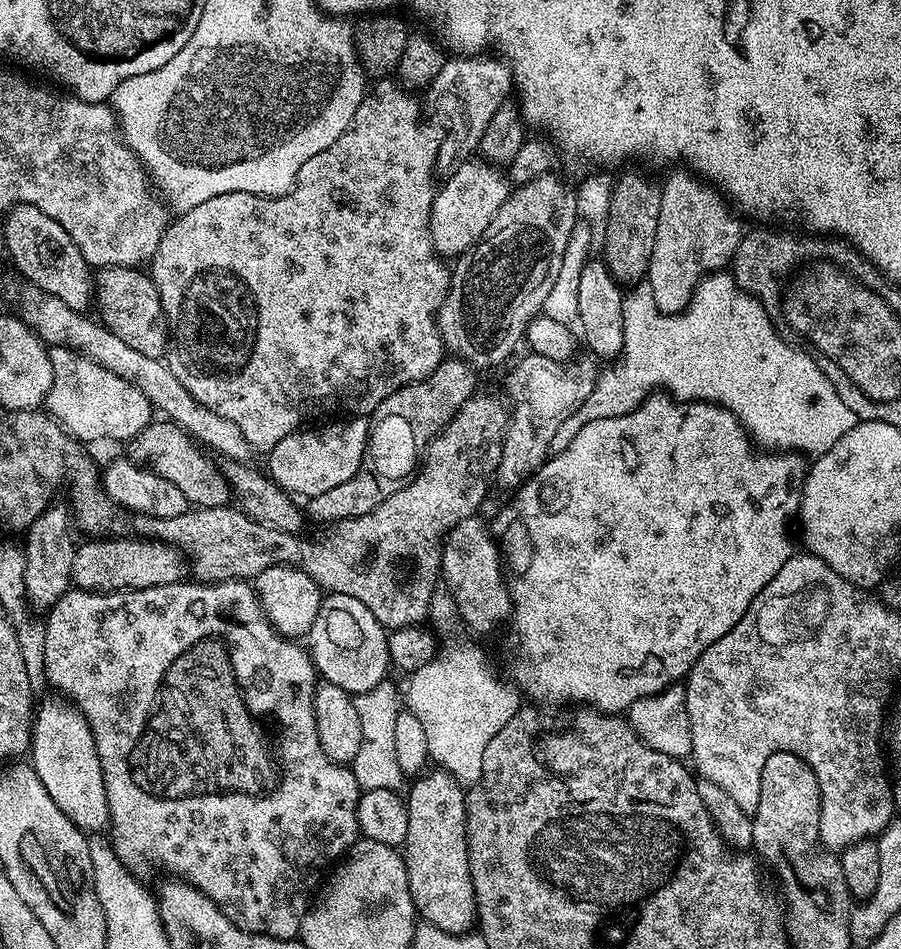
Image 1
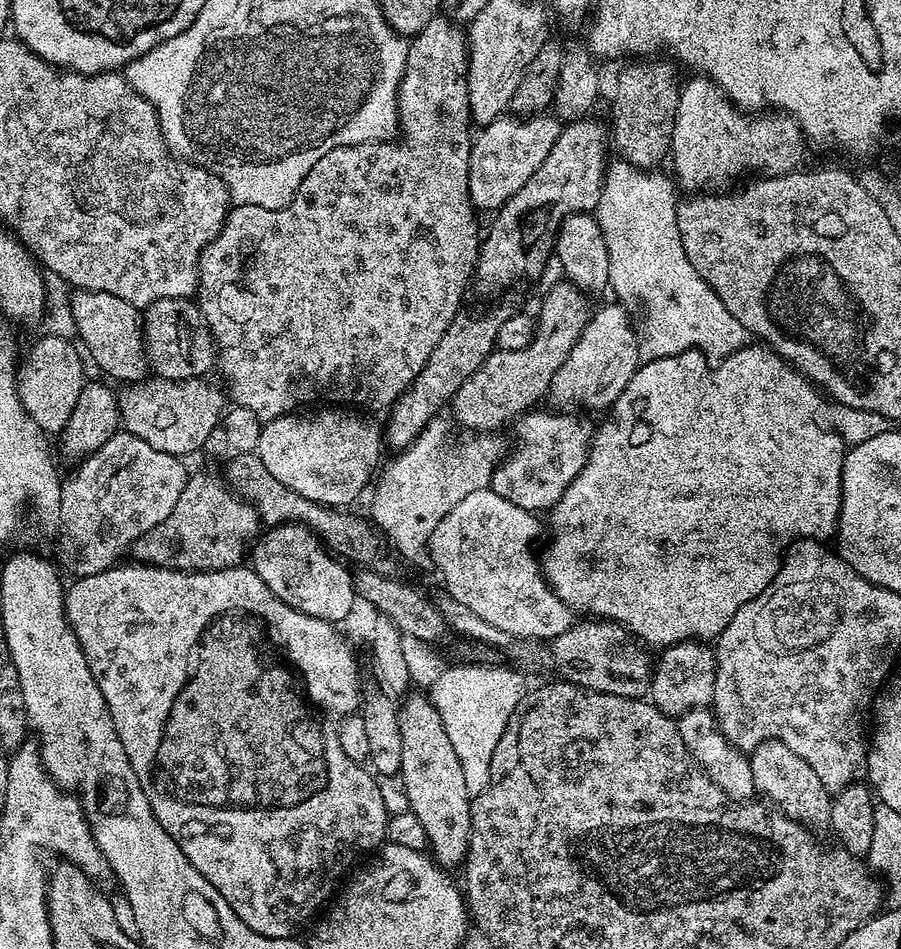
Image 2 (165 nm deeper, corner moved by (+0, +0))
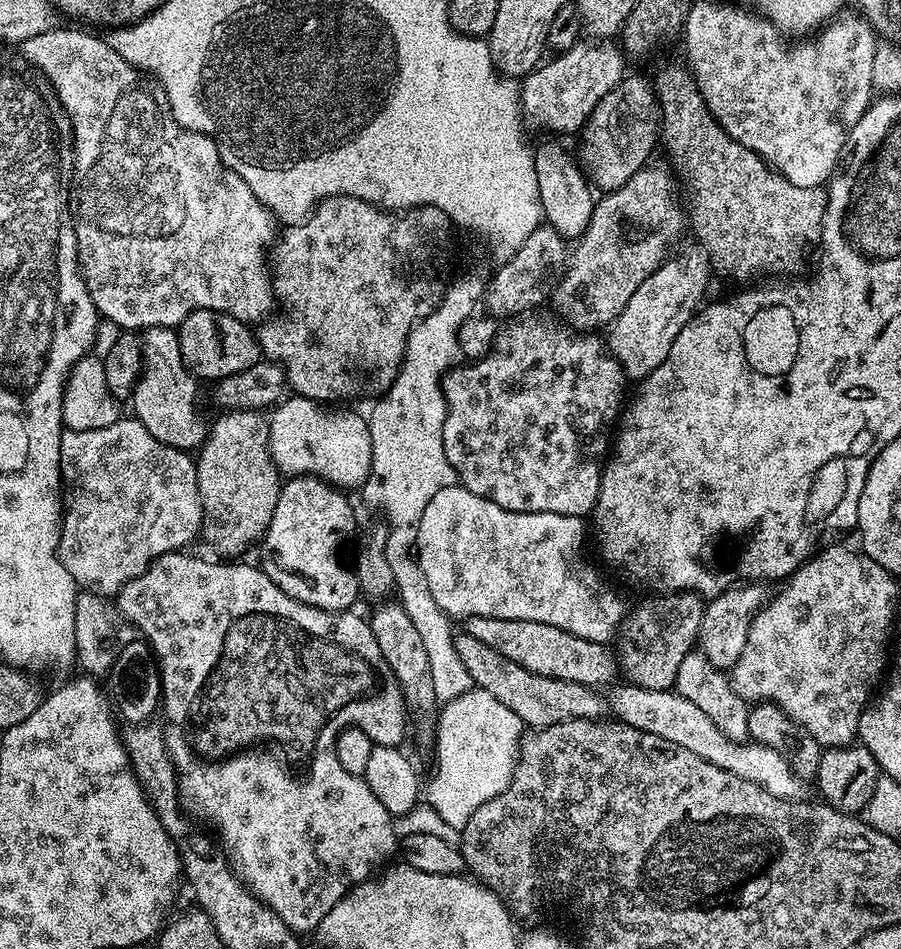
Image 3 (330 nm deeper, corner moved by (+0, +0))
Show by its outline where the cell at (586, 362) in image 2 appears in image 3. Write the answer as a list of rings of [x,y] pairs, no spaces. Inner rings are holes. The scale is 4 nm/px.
[[[695,251],[677,260],[665,259],[660,269],[634,290],[630,302],[626,302],[626,310],[622,310],[610,326],[609,332],[612,333],[606,336],[607,343],[612,357],[619,362],[629,381],[643,380],[666,362],[666,354],[670,354],[670,346],[674,346],[674,338],[678,338],[680,328],[686,326],[701,307],[700,299],[708,288],[710,265],[703,251]]]

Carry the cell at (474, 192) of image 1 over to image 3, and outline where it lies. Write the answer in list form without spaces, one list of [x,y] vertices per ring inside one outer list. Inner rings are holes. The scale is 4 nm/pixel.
[[[608,38],[588,43],[592,44],[581,42],[575,44],[570,50],[553,55],[551,57],[553,60],[549,64],[547,62],[541,63],[523,77],[520,84],[520,107],[522,119],[529,129],[545,128],[548,134],[556,134],[552,132],[576,132],[579,128],[581,131],[585,127],[588,116],[594,110],[594,106],[598,106],[598,102],[602,102],[602,98],[606,98],[606,94],[610,94],[610,90],[614,90],[614,86],[618,86],[620,81],[624,79],[626,75],[626,69],[624,69],[625,53]]]

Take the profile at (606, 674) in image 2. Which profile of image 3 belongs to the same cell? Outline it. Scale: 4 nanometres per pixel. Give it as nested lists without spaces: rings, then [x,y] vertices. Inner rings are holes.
[[[665,592],[651,597],[653,600],[644,600],[636,609],[627,613],[622,625],[624,636],[624,660],[622,656],[622,676],[629,684],[637,684],[646,690],[669,690],[675,685],[678,678],[678,666],[682,666],[682,658],[693,651],[700,635],[702,614],[706,603],[705,597],[696,592]]]

